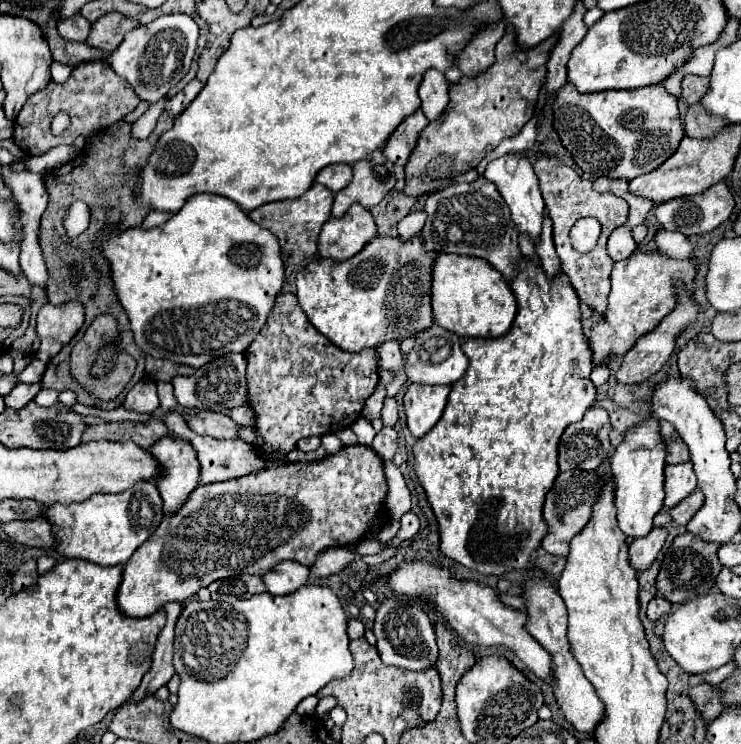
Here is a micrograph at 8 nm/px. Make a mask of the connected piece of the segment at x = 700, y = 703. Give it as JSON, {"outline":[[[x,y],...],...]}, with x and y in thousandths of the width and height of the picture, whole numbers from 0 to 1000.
{"outline":[[[951,917],[938,919],[935,925],[930,925],[930,935],[933,935],[935,946],[941,949],[941,957],[949,962],[949,968],[954,973],[962,970],[976,954],[970,930],[965,930],[965,925],[960,919],[951,919]]]}

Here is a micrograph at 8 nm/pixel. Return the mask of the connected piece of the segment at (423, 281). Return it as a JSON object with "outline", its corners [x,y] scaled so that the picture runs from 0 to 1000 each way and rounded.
{"outline":[[[509,317],[503,320],[482,344],[455,352],[444,347],[425,347],[401,368],[401,403],[417,433],[441,452],[455,468],[468,473],[484,473],[493,468],[506,468],[520,457],[544,457],[563,452],[584,435],[582,419],[582,358],[590,339],[574,339],[568,320],[541,325],[536,317]]]}

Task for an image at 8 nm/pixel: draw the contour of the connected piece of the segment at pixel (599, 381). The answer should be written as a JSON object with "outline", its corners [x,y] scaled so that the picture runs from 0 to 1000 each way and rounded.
{"outline":[[[816,489],[800,495],[800,500],[798,500],[798,511],[800,511],[803,519],[814,519],[814,516],[819,513],[819,508],[822,508],[822,495],[819,495]]]}

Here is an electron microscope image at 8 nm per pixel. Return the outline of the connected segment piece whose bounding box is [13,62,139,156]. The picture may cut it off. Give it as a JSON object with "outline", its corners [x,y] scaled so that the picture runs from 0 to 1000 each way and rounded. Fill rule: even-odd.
{"outline":[[[115,83],[107,86],[99,97],[96,105],[88,113],[66,110],[58,121],[50,121],[36,140],[26,151],[26,164],[20,161],[20,194],[34,202],[34,207],[61,207],[66,199],[74,199],[80,194],[99,194],[104,183],[123,183],[134,172],[144,172],[155,164],[161,164],[171,151],[177,151],[188,140],[188,132],[182,124],[174,118],[174,113],[161,105],[142,83]],[[88,151],[93,153],[93,172],[72,183],[69,180],[69,161],[80,153]]]}

